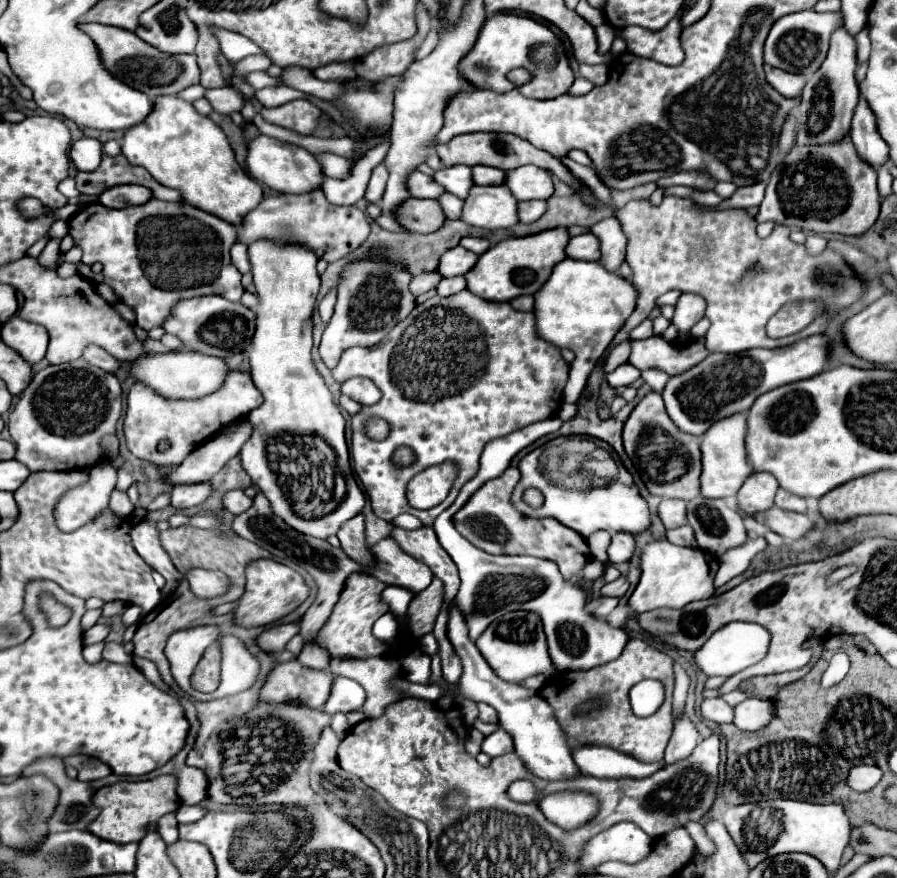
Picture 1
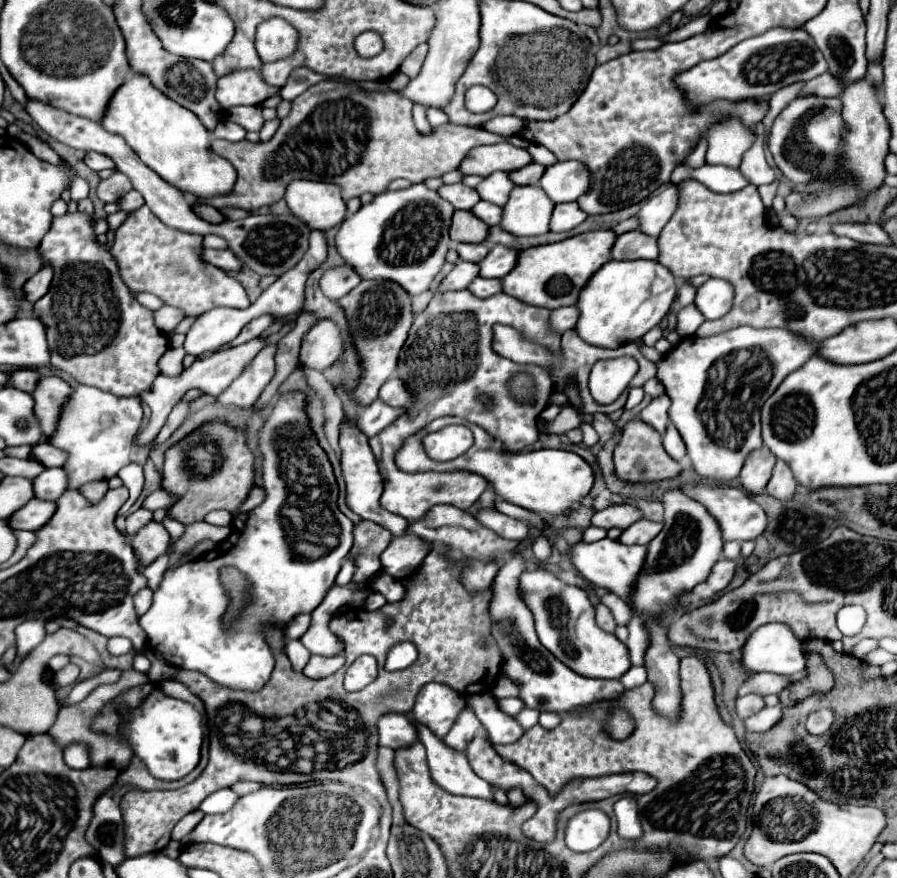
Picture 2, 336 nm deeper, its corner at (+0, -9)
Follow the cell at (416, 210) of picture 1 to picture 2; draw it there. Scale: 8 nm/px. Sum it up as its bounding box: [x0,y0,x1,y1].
[449,211,487,243]

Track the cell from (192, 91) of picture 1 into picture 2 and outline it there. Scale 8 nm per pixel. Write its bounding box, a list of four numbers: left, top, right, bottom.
[217,71,279,111]

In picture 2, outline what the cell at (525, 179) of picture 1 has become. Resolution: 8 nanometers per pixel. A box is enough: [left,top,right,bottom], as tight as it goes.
[539,161,589,203]

